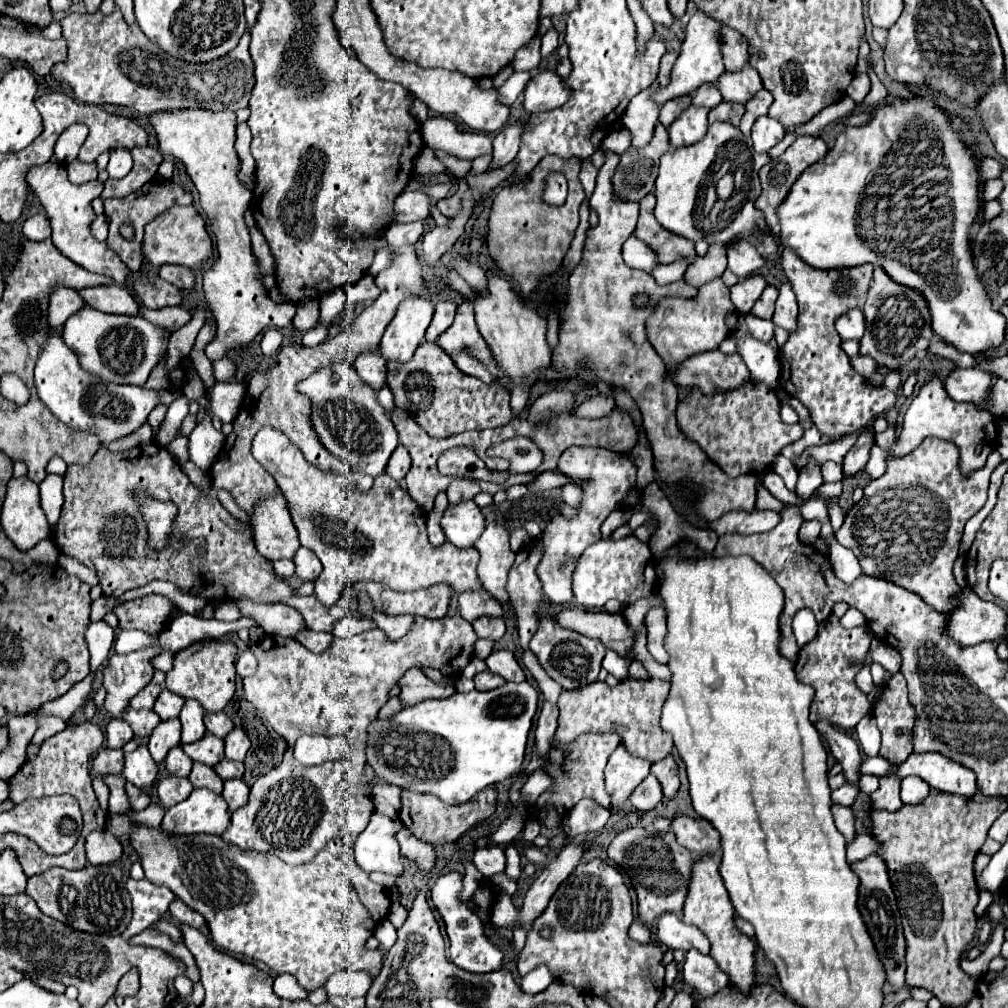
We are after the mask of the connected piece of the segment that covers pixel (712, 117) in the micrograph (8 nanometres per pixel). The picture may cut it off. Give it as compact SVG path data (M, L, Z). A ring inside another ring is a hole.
M720 102L716 108L710 110L708 120L710 122L730 122L734 126L740 124L740 118L744 116L744 106L742 104L730 104L730 102Z

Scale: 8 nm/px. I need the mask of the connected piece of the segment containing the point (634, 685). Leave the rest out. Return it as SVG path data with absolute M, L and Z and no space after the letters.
M626 678L614 688L608 688L606 682L594 682L594 684L588 684L586 688L562 692L558 700L560 718L558 718L556 742L560 746L566 746L572 740L576 740L578 734L616 732L622 738L622 746L632 756L648 760L648 762L660 762L674 748L670 736L666 736L658 726L658 716L668 696L668 690L670 690L670 684L666 680Z

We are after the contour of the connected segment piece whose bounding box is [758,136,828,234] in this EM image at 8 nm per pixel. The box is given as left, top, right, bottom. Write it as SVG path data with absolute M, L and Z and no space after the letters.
M800 136L796 138L782 156L772 158L762 170L760 170L760 182L762 182L762 194L758 198L758 208L764 212L768 228L772 234L778 234L778 216L776 216L776 206L786 198L790 186L796 182L796 178L812 164L822 160L828 154L828 144L820 136Z

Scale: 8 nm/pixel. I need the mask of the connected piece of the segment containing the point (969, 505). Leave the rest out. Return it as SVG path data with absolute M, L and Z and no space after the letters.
M928 436L910 454L888 456L884 476L870 480L864 498L844 518L836 538L856 554L864 574L894 582L946 614L954 608L952 596L960 588L952 568L964 524L986 504L990 474L1000 462L1002 456L994 450L982 468L966 476L960 470L960 448Z

